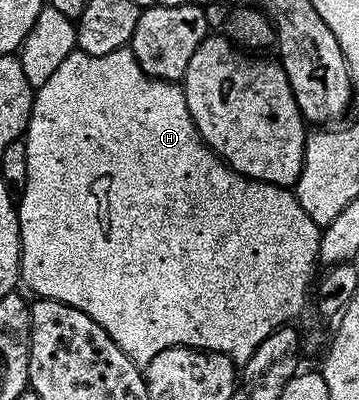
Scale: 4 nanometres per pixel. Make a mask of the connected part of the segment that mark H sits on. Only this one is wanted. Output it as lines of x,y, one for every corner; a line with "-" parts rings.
124,46
113,50
109,54
101,54
100,56
90,56
78,50
71,52
69,58
65,58
65,62
61,62
61,66
57,66
57,70
50,76
49,82
45,82
45,86
41,86
34,93
31,102
31,117
27,123
25,133
25,143
27,146
27,181
21,190
20,196
23,197
18,197
17,200
19,214
19,271
22,283
24,285
27,283
36,292
34,294
36,297
45,300
56,300
81,310
81,314
89,314
89,318
93,318
93,322
97,322
97,326
101,326
101,330
105,330
105,334
109,334
109,338
113,338
113,342
117,342
117,346
121,346
121,350
134,364
147,365
153,355
159,354
166,348
175,347
202,349
205,352
220,352
227,355
234,362
246,362
257,350
257,346
261,346
261,342
265,342
265,338
269,338
269,334
280,327
281,320
279,320
279,316
295,316
306,306
307,287
311,284
311,275
314,274
315,268
317,269
319,259
320,225
315,224
313,218
309,218
309,214
305,214
305,210
301,210
301,202
297,202
294,191
290,187
281,184
266,184
263,180
249,180
239,172
234,172
201,138
201,134
189,114
189,106
185,102
182,87
178,83
169,80
158,80
152,76
147,76
145,70
141,70
141,66
136,62
130,47

